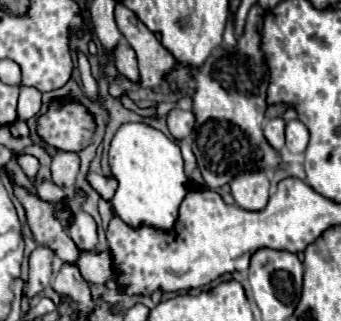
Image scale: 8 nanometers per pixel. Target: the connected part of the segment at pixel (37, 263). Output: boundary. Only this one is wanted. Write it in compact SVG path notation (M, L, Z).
M36 246L30 254L30 280L28 280L28 296L34 300L46 286L50 286L54 278L54 252L48 246Z

